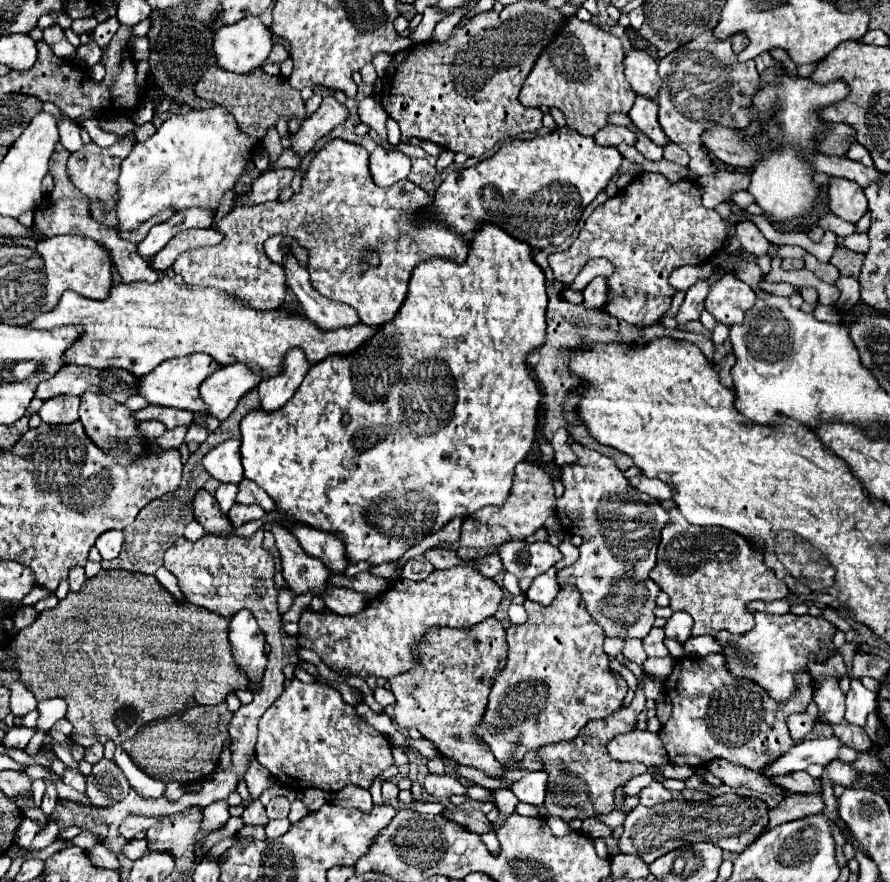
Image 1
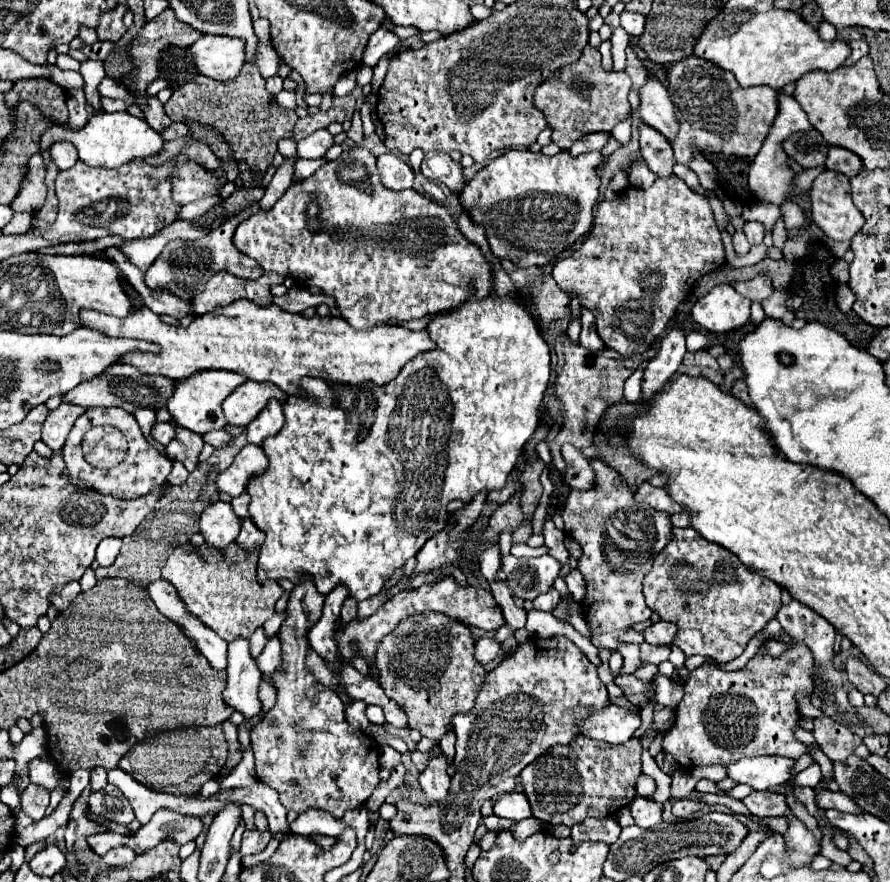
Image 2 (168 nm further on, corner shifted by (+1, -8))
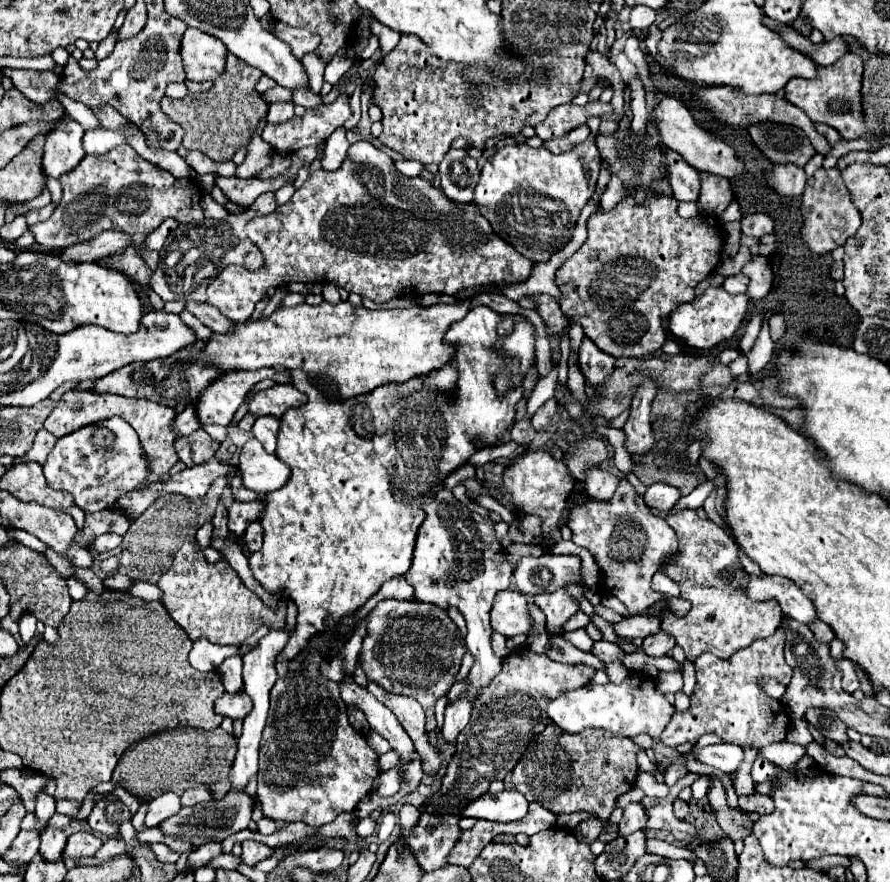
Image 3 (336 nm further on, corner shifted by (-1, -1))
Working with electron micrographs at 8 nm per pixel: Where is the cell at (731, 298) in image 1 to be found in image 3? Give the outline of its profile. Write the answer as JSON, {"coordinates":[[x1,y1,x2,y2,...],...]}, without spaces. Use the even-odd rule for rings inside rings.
{"coordinates":[[709,287,703,295,699,295,691,303,683,303,675,307,669,315,669,331,677,341,681,341,685,347,693,351,707,351,719,345,721,341,727,341,735,335,739,329,745,313,747,313,747,303,749,297,745,293,739,295,729,295,721,287]]}

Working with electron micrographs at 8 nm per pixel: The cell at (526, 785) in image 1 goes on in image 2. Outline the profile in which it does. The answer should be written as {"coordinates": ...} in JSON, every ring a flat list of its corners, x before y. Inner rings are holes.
{"coordinates":[[507,792,505,796,501,796,493,806,493,814,501,818,511,818,517,822,533,816,531,804,523,792]]}

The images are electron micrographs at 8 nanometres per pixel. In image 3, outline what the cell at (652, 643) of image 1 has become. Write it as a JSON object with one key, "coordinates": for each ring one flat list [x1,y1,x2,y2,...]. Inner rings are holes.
{"coordinates":[[659,631,659,633,653,633,649,637,643,639,643,649,647,655,651,657,663,657,667,655,671,649,675,647,675,639,671,635,667,635,665,631]]}

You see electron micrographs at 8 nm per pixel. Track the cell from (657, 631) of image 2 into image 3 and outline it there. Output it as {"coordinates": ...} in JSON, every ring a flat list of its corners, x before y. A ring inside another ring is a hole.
{"coordinates":[[639,615,639,617,623,617,619,623,611,625,615,629,615,635,619,639,635,639,635,637,647,637,651,633,657,633,661,629,661,623,655,617]]}

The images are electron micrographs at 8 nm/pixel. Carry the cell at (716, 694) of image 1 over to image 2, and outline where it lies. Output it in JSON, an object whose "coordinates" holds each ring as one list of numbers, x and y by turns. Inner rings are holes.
{"coordinates":[[781,634,779,640,791,642,793,648,777,658,763,654,761,650,757,656,753,656,745,668,723,672,713,664,703,664,701,668,695,668,689,672,689,678,683,684,685,696,679,702,675,710,675,724,663,738,663,752,671,754,675,762,681,768,695,768,703,764,721,764,729,766,745,756,765,756,765,754,779,754,787,758,799,758,801,754,809,750,817,750,819,746,805,746,793,736,793,728,797,726,797,720,801,718,799,712,799,700,797,692,811,694,813,690,813,656,809,656,809,650,801,644,797,644,789,634]]}

